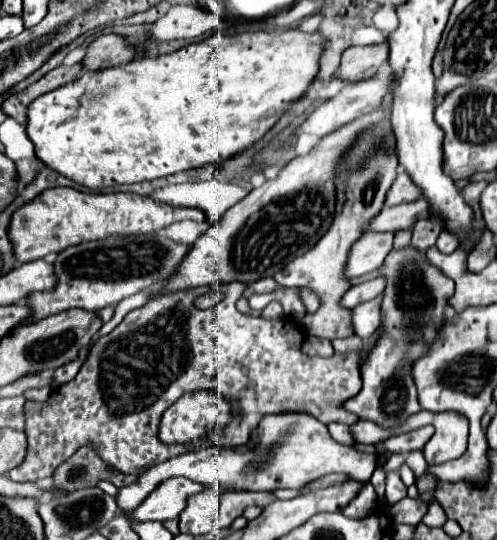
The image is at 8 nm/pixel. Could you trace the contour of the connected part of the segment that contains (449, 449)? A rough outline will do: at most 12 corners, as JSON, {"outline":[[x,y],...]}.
{"outline":[[419,410],[407,430],[435,426],[425,444],[427,464],[445,464],[467,448],[461,414]]}

